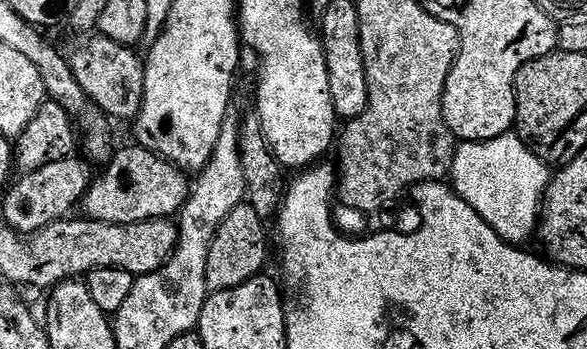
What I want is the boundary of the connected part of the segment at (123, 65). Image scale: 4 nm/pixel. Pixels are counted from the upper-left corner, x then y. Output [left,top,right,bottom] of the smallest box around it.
[72,40,146,120]

